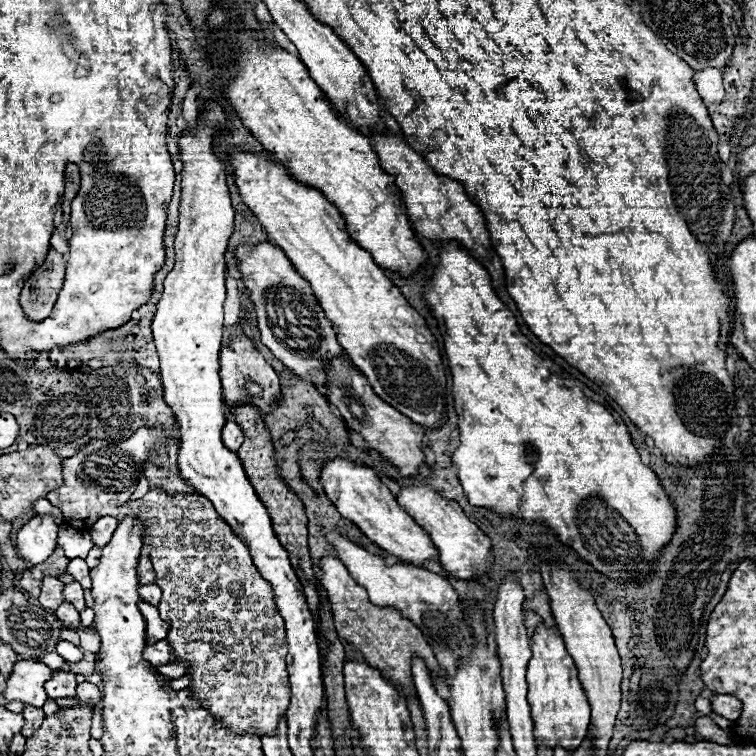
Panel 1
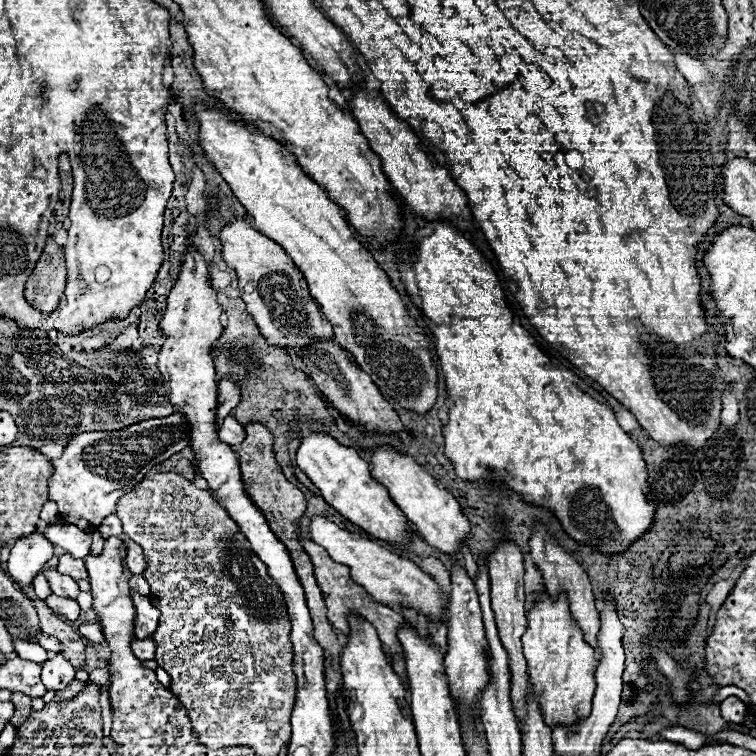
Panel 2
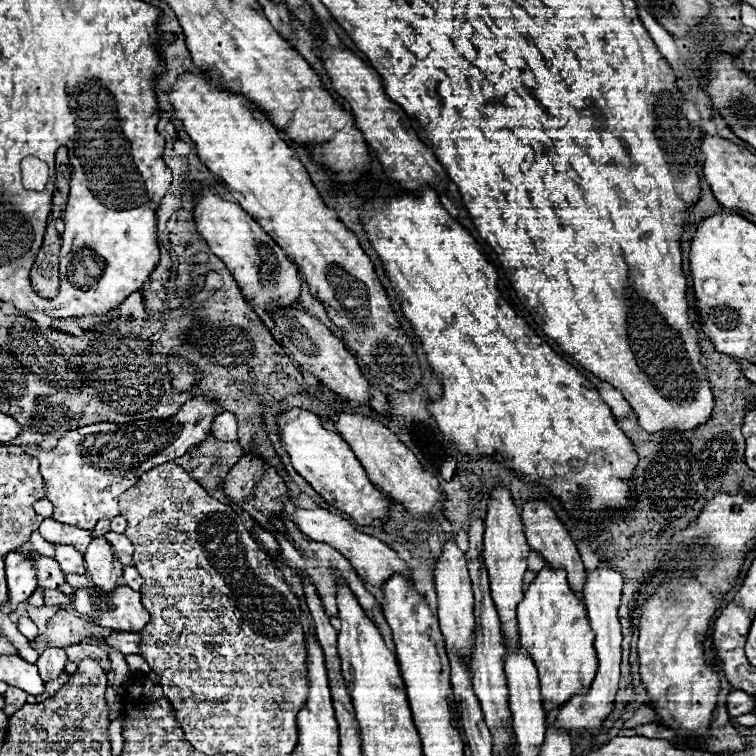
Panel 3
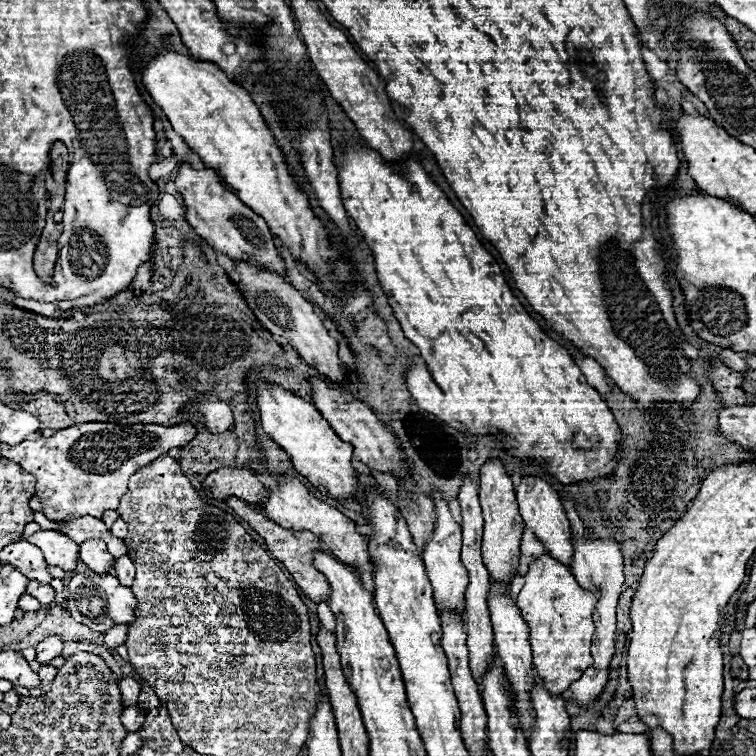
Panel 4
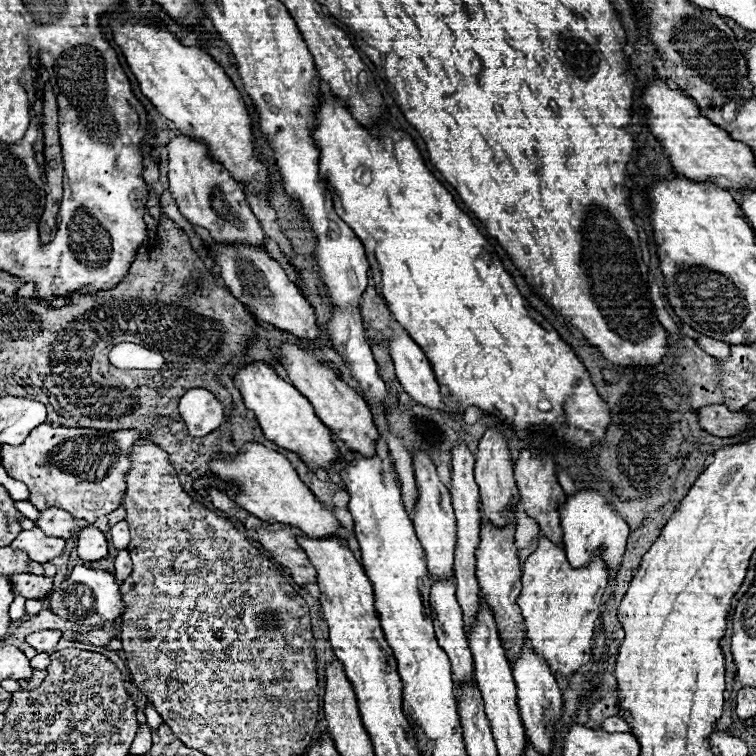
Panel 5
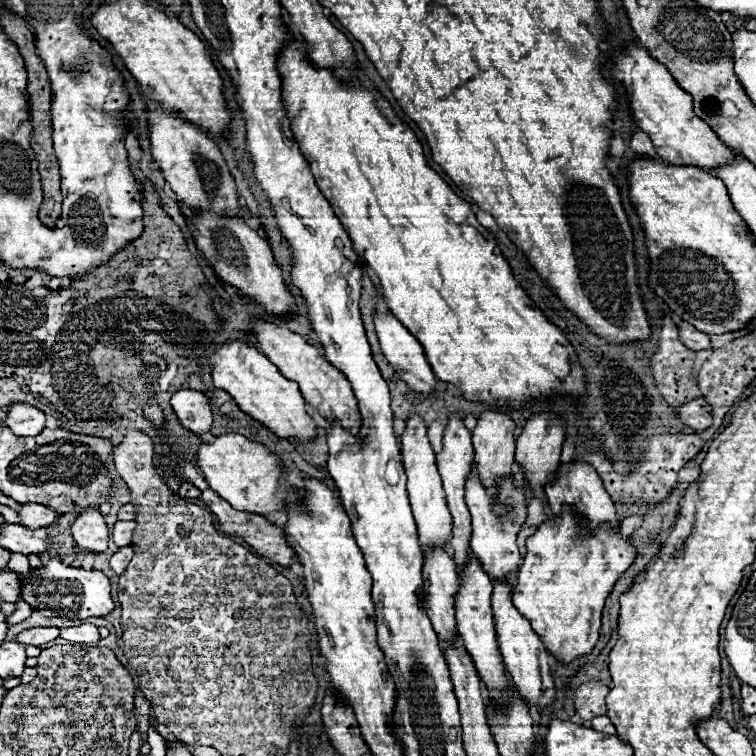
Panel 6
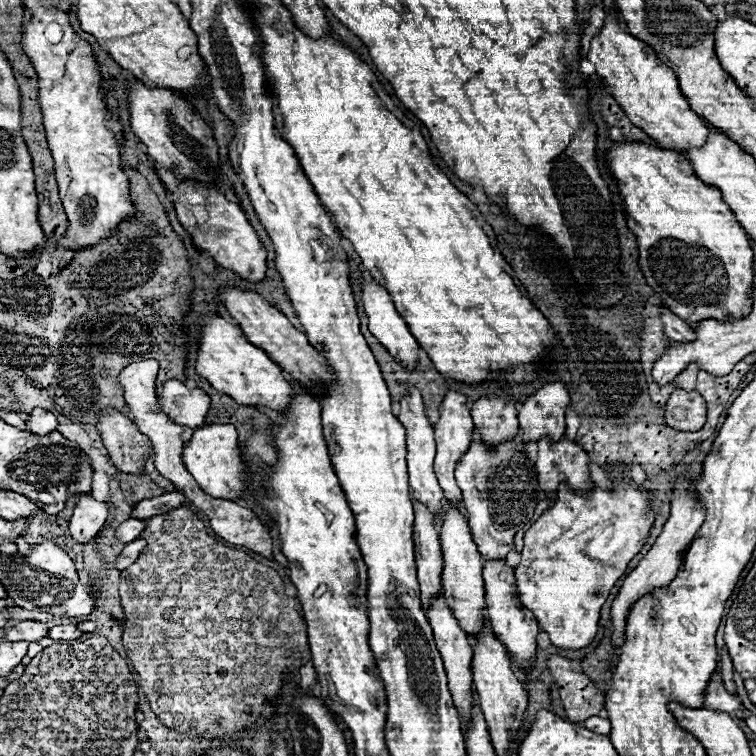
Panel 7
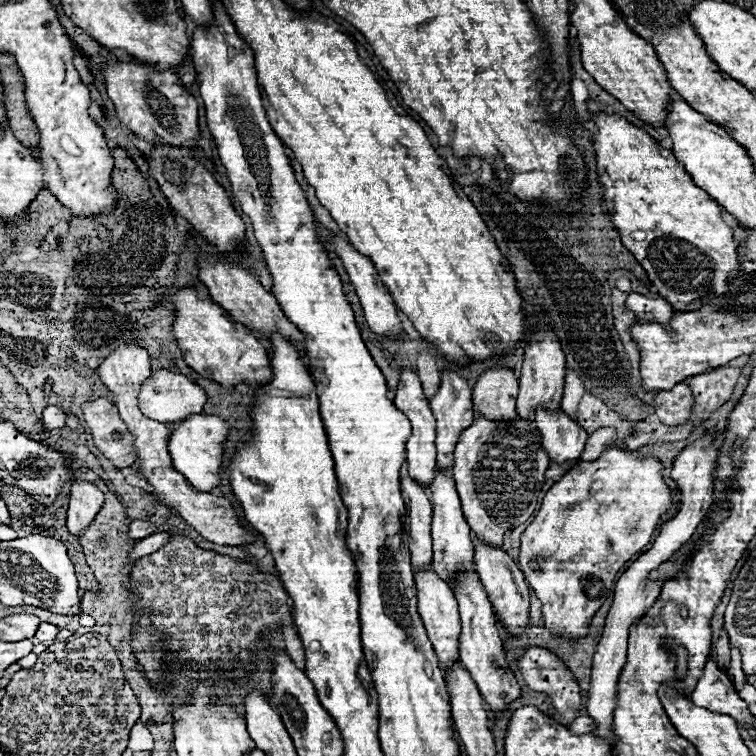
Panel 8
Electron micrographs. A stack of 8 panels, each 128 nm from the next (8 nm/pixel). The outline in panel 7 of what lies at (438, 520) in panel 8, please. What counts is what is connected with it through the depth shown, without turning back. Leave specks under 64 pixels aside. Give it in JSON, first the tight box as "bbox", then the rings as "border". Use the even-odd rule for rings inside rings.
{"bbox":[440,500,486,636],"border":[[[444,500],[442,510],[444,510],[442,528],[440,528],[440,548],[442,548],[442,560],[444,560],[442,590],[462,630],[472,636],[474,632],[480,630],[480,620],[484,618],[484,606],[486,606],[484,604],[484,580],[482,580],[484,558],[480,556],[470,536],[470,526],[468,526],[466,516],[458,508],[452,508],[448,500]]]}

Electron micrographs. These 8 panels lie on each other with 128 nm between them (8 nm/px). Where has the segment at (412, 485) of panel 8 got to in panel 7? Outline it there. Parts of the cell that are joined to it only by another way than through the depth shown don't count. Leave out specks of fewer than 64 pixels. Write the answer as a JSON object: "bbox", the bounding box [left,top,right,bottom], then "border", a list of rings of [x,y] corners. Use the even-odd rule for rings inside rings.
{"bbox":[414,500,442,608],"border":[[[414,500],[414,548],[416,548],[416,568],[420,582],[422,606],[428,608],[428,600],[442,592],[442,556],[438,528],[434,524],[434,514],[420,502]]]}

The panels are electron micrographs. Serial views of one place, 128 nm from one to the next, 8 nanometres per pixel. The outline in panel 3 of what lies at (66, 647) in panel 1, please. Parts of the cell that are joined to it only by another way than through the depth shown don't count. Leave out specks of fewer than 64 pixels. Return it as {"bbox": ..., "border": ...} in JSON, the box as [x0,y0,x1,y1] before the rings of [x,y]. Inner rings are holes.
{"bbox":[17,616,38,638],"border":[[[21,616],[17,623],[18,630],[26,636],[26,638],[34,638],[38,632],[36,632],[36,628],[34,628],[34,623],[27,616]]]}

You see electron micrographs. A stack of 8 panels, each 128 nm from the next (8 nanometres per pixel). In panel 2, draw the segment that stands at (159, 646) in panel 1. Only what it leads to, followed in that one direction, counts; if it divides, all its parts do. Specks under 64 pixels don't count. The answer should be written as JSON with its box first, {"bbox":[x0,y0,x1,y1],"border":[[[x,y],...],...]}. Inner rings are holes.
{"bbox":[130,638,156,660],"border":[[[144,638],[144,640],[134,640],[130,644],[132,652],[136,658],[140,660],[154,660],[154,652],[156,652],[156,644],[152,638]]]}

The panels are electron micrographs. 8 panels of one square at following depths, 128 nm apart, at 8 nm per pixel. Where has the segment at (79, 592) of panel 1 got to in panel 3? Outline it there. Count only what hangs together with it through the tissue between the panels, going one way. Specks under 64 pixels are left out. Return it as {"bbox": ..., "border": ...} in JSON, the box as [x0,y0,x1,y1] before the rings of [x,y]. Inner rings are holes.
{"bbox":[16,544,64,590],"border":[[[24,544],[20,546],[16,552],[22,552],[22,554],[28,554],[34,568],[36,568],[36,574],[38,574],[38,586],[40,588],[52,588],[52,590],[58,590],[58,586],[64,582],[64,574],[62,570],[58,568],[56,560],[54,558],[48,558],[48,556],[42,556],[38,552],[32,550],[32,544]]]}

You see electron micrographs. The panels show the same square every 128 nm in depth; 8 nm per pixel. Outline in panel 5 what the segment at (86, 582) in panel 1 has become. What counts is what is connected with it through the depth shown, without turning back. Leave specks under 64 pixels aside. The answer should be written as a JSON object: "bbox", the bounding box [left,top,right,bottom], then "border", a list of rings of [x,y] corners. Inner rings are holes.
{"bbox":[10,528,64,564],"border":[[[32,528],[32,530],[22,530],[10,544],[10,548],[20,548],[34,562],[44,564],[60,556],[60,552],[64,550],[64,540],[56,536],[46,536],[44,532],[40,532],[40,528]]]}

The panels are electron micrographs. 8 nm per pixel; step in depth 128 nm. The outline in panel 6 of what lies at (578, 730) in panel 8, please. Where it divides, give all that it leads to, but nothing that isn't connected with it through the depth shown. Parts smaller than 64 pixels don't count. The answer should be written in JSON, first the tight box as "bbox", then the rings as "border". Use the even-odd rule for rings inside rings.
{"bbox":[592,716,616,734],"border":[[[596,716],[592,722],[592,728],[598,730],[598,732],[606,732],[606,734],[616,734],[616,728],[612,726],[610,718],[608,716]]]}

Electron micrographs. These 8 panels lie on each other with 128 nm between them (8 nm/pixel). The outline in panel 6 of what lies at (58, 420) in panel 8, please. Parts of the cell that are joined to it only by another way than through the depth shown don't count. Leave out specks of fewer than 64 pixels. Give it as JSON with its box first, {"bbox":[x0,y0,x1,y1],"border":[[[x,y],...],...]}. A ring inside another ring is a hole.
{"bbox":[2,404,46,436],"border":[[[12,404],[8,406],[8,418],[2,426],[12,428],[16,436],[36,436],[46,426],[46,414],[30,404]]]}

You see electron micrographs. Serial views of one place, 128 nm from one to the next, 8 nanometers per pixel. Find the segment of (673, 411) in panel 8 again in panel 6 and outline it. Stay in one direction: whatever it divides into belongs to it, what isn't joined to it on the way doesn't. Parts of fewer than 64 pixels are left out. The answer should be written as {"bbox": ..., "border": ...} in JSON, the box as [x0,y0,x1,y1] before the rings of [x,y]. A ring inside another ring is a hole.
{"bbox":[676,398,712,432],"border":[[[696,398],[696,400],[676,406],[676,416],[682,420],[682,424],[686,424],[698,432],[698,430],[704,430],[712,424],[710,410],[712,408],[710,408],[710,404],[706,404],[704,398]]]}

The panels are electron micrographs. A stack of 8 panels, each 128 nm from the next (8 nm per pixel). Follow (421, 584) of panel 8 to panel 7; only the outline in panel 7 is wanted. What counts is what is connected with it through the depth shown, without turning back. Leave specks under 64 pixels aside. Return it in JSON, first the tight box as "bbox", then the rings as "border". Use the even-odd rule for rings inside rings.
{"bbox":[426,594,476,720],"border":[[[438,594],[438,596],[434,596],[430,600],[430,608],[426,610],[426,616],[428,616],[428,622],[432,626],[438,652],[440,652],[440,656],[444,660],[444,668],[446,668],[446,678],[448,678],[448,688],[452,692],[452,700],[454,700],[458,712],[462,714],[462,718],[468,720],[468,712],[470,712],[468,708],[472,708],[472,702],[476,700],[474,686],[472,686],[472,670],[470,670],[472,648],[470,648],[470,642],[468,642],[468,634],[460,628],[458,620],[454,618],[452,610],[446,604],[444,594]]]}

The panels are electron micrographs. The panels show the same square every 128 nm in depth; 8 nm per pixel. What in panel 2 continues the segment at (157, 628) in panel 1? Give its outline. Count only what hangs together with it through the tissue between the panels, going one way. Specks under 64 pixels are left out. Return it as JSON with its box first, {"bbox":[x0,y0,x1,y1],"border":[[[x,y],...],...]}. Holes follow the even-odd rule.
{"bbox":[132,592,160,638],"border":[[[138,592],[132,594],[132,602],[136,608],[136,620],[134,620],[134,636],[136,638],[150,638],[158,626],[160,610],[156,610],[150,604],[150,598],[140,596]]]}

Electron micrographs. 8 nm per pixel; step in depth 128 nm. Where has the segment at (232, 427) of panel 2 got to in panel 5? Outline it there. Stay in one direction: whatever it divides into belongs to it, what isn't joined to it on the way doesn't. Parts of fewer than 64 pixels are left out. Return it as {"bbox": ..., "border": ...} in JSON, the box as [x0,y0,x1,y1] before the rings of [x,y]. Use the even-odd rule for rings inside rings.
{"bbox":[178,388,224,436],"border":[[[190,388],[180,398],[178,412],[192,436],[206,436],[224,422],[224,406],[204,388]]]}

